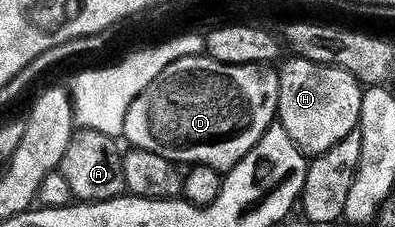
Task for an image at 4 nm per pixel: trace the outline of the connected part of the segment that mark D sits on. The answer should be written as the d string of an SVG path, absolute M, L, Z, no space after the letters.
M188 55L185 59L179 59L165 69L161 75L154 81L154 85L147 87L138 97L138 101L134 101L134 105L130 107L130 113L126 115L126 125L124 126L123 138L128 139L128 147L145 151L146 153L154 153L158 157L166 157L166 161L177 165L191 165L192 167L212 167L221 173L227 173L233 167L242 162L242 160L250 154L262 141L262 137L277 122L278 112L280 109L280 76L272 73L267 75L263 66L255 67L254 65L226 65L219 63L217 59L205 57L204 55Z

